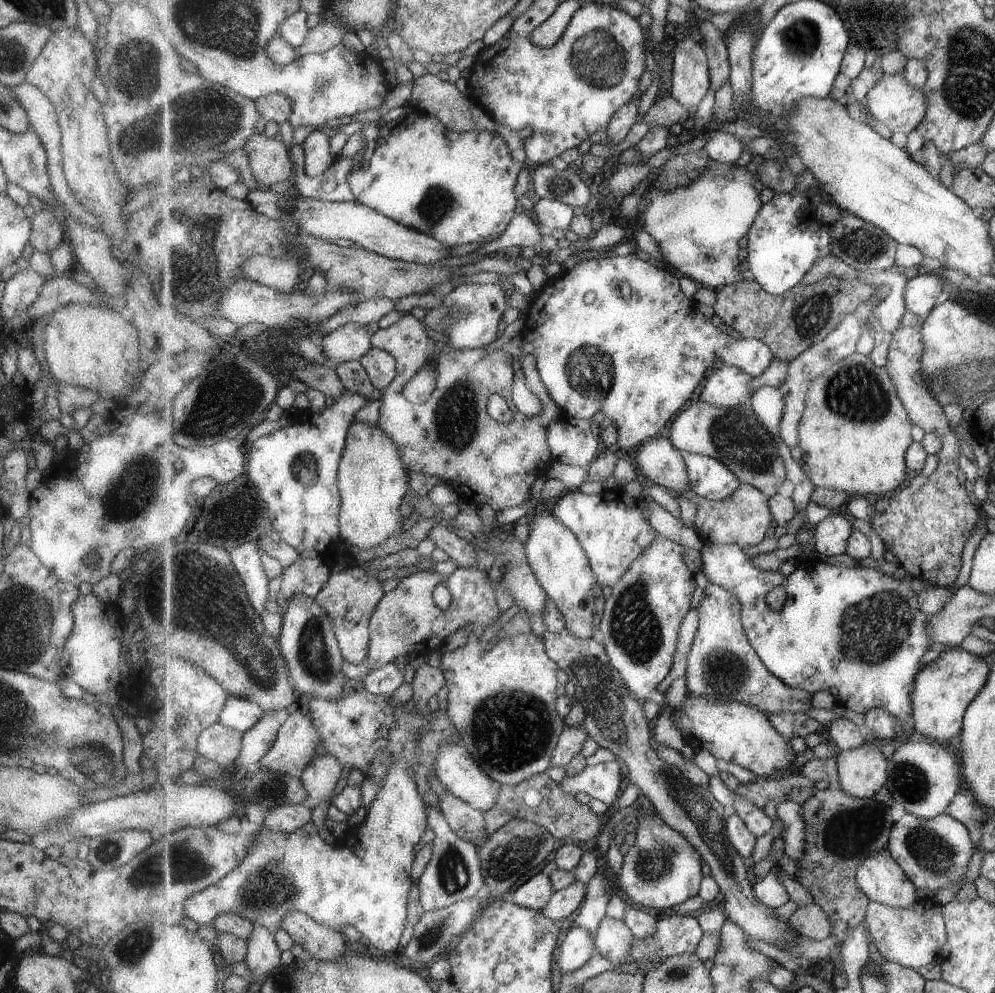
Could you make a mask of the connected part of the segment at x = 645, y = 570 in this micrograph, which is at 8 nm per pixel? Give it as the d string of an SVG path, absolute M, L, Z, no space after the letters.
M657 535L655 542L629 567L622 579L612 589L612 594L606 600L606 608L602 618L599 638L606 648L611 666L617 670L629 687L629 690L639 700L653 700L665 706L665 692L659 690L661 682L667 678L673 666L679 628L691 610L691 598L697 590L695 574L687 568L683 560L683 546L679 546L662 535Z

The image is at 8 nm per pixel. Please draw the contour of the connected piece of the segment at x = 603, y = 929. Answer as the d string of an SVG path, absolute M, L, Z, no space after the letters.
M606 913L596 936L597 952L609 957L618 966L629 960L634 938L633 931L623 919L610 917Z

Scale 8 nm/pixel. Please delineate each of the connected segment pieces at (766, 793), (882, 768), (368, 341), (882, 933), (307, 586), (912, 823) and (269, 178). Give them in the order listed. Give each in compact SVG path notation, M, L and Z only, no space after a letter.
M791 775L780 781L757 777L733 791L741 799L765 808L771 801L795 801L804 805L815 794L815 782L805 775Z
M878 742L865 743L859 748L848 751L841 750L838 752L836 761L840 776L839 788L854 797L860 799L875 798L877 791L881 787L885 787L887 780L889 780L889 768L887 768L889 764L887 764L887 758Z
M348 323L327 333L319 345L333 370L345 361L360 360L373 346L372 335L360 323Z
M933 898L919 899L910 907L890 907L871 901L865 920L877 950L887 961L919 970L940 958L948 939L943 906Z
M323 555L314 558L297 558L281 574L280 596L291 599L293 595L307 595L315 598L330 579L330 566Z
M947 812L932 819L922 819L907 813L895 823L888 849L917 888L927 888L933 893L965 878L969 862L976 852L975 845L965 824Z
M260 129L248 138L248 143L242 148L246 151L253 176L262 188L266 188L264 184L281 180L292 181L295 166L291 149L283 144L278 135L265 136Z

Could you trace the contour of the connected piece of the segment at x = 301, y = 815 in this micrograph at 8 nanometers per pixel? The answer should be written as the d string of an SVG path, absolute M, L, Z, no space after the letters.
M285 803L266 812L264 823L278 833L301 830L313 820L311 807L305 803Z

